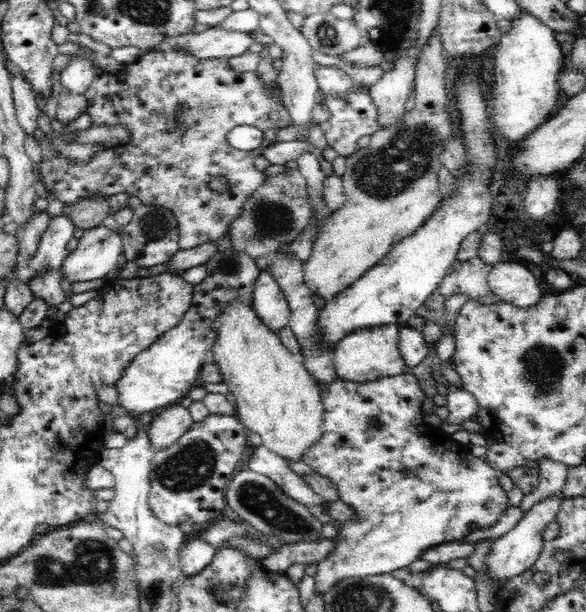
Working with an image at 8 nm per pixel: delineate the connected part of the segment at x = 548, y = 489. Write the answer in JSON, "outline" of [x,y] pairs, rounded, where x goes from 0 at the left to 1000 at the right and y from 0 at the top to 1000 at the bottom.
{"outline":[[[925,750],[916,765],[920,771],[920,792],[908,804],[894,809],[884,832],[896,838],[920,817],[940,812],[945,806],[959,802],[968,786],[969,768],[971,761],[961,755]]]}

